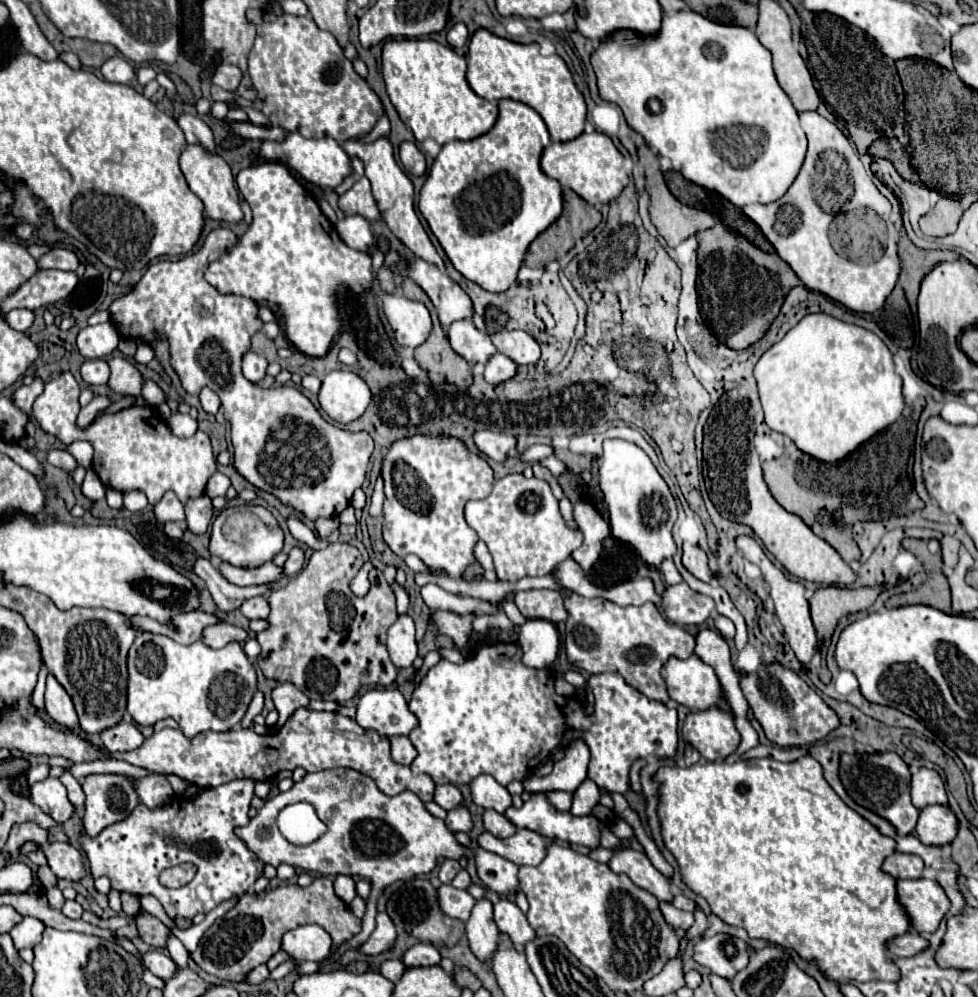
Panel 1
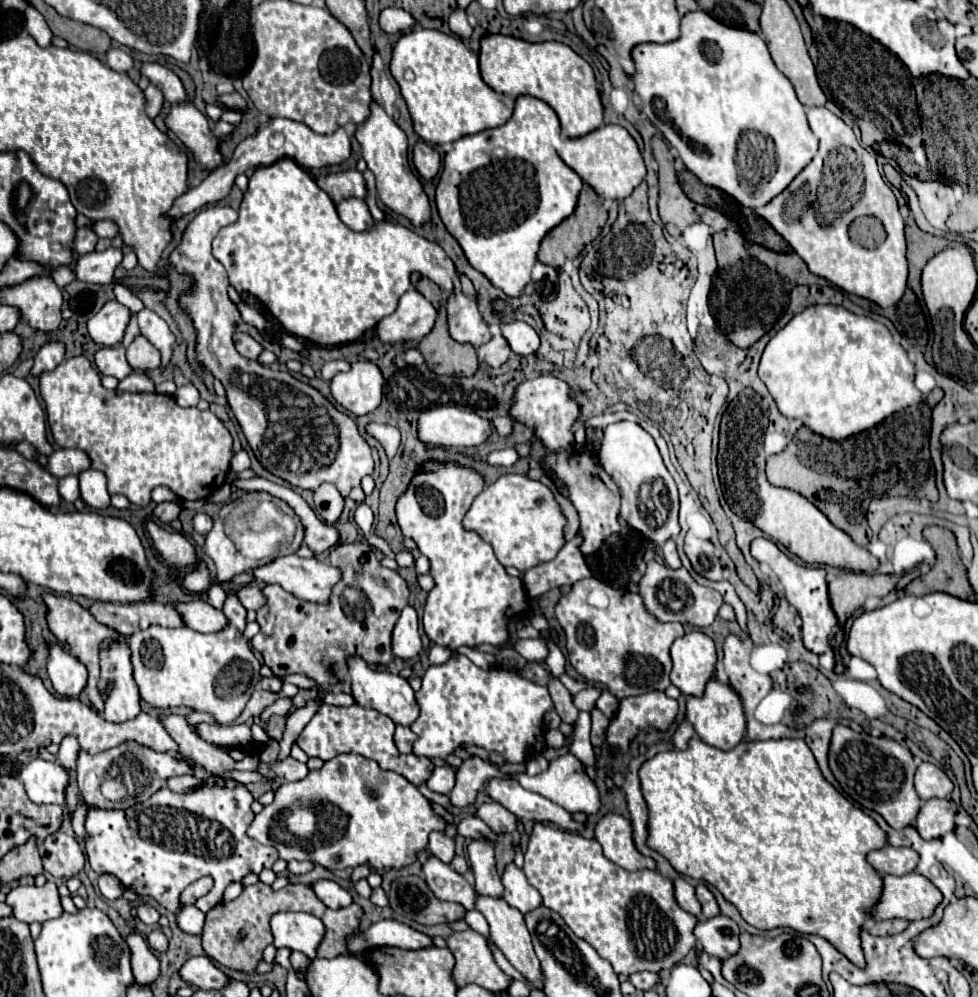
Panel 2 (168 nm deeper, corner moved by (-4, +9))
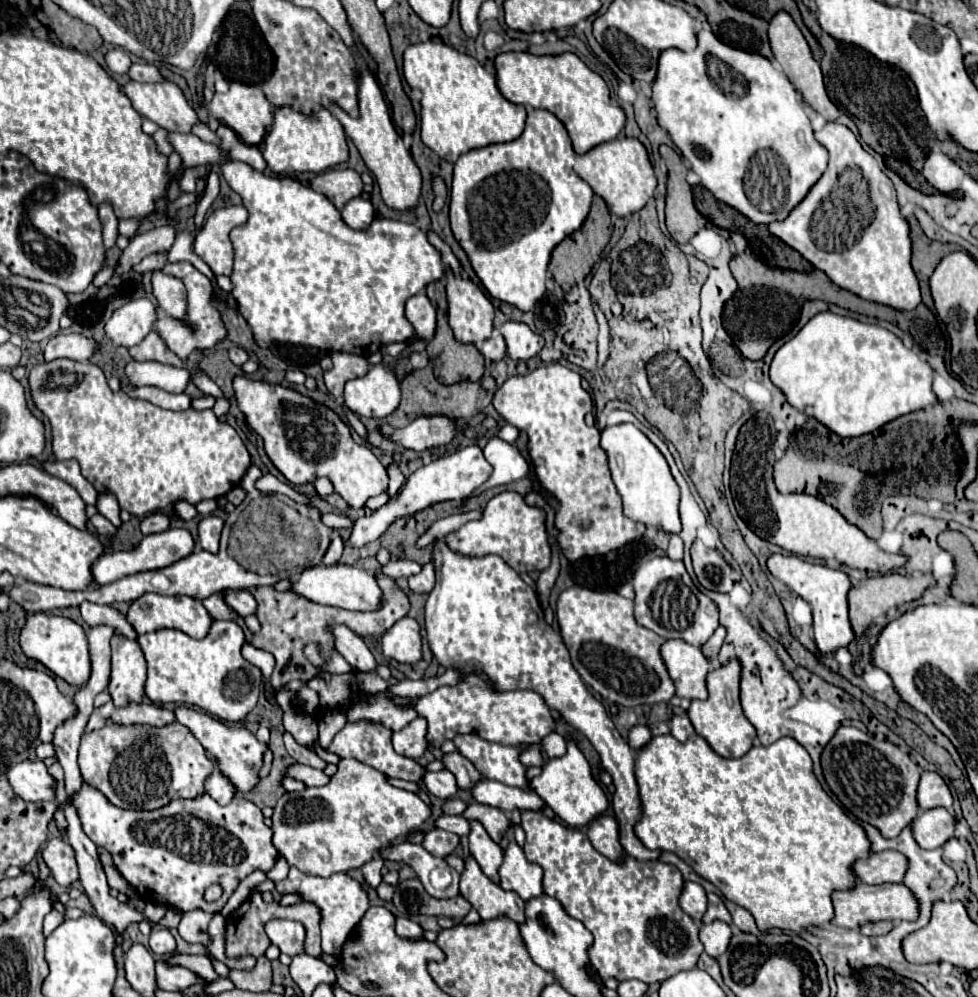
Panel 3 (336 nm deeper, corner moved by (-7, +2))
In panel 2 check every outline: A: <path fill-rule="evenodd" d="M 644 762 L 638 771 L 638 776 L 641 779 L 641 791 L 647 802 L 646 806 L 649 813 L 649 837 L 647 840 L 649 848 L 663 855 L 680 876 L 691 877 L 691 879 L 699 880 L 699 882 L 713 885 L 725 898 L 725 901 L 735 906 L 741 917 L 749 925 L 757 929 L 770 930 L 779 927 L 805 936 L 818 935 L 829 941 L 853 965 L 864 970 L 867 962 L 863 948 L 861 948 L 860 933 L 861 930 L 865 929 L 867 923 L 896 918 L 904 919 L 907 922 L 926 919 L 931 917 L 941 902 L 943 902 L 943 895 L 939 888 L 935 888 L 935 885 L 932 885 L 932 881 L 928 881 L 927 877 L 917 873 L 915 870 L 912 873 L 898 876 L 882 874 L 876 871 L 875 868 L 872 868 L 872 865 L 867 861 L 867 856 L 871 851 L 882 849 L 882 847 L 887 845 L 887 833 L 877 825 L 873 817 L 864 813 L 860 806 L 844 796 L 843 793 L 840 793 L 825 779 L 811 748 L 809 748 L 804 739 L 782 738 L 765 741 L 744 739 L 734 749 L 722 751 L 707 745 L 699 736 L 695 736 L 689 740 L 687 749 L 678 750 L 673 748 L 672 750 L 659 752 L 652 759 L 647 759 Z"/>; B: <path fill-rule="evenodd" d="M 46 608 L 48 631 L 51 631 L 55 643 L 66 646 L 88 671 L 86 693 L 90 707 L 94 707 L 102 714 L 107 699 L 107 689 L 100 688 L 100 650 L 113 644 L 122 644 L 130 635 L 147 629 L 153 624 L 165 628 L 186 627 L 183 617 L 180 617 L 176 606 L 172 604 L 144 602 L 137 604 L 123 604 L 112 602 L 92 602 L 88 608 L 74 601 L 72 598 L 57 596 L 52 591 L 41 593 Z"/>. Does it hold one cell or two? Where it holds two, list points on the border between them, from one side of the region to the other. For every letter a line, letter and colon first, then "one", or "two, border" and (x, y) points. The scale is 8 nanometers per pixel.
A: two, border (882, 874), (882, 891), (871, 912), (873, 920)
B: two, border (88, 608), (100, 623), (106, 624), (126, 637)

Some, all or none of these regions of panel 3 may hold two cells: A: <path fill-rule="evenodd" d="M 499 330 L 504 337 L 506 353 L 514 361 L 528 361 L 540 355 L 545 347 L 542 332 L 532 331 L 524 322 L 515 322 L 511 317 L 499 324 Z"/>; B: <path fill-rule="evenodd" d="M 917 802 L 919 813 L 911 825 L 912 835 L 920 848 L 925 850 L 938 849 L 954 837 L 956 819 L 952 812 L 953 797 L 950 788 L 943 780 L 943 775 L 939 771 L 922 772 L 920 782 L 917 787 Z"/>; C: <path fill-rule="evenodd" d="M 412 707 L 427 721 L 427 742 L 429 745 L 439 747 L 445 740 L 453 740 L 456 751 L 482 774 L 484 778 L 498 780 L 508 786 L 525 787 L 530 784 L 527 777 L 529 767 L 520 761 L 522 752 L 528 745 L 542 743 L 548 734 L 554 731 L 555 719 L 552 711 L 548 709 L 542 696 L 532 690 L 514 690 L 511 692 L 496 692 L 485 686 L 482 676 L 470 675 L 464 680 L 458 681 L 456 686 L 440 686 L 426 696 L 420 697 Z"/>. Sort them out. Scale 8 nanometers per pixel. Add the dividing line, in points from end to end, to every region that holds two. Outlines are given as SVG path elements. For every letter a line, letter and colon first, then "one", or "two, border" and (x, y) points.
A: one
B: two, border (920, 810), (938, 806), (951, 810)
C: two, border (453, 739), (459, 733), (474, 732), (490, 741), (508, 745), (523, 742), (529, 744)

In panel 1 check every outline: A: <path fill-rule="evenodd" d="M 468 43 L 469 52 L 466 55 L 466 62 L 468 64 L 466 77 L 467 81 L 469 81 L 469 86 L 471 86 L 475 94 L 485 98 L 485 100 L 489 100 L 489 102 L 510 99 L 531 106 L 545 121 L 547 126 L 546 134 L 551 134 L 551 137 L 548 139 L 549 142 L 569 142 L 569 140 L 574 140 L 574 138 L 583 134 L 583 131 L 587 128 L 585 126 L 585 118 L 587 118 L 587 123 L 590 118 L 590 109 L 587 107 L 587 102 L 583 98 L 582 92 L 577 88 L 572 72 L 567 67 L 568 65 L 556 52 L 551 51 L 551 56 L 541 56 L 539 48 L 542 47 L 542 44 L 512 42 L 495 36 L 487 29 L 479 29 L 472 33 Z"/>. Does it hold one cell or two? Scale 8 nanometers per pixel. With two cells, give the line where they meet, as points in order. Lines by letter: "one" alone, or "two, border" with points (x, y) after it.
A: one

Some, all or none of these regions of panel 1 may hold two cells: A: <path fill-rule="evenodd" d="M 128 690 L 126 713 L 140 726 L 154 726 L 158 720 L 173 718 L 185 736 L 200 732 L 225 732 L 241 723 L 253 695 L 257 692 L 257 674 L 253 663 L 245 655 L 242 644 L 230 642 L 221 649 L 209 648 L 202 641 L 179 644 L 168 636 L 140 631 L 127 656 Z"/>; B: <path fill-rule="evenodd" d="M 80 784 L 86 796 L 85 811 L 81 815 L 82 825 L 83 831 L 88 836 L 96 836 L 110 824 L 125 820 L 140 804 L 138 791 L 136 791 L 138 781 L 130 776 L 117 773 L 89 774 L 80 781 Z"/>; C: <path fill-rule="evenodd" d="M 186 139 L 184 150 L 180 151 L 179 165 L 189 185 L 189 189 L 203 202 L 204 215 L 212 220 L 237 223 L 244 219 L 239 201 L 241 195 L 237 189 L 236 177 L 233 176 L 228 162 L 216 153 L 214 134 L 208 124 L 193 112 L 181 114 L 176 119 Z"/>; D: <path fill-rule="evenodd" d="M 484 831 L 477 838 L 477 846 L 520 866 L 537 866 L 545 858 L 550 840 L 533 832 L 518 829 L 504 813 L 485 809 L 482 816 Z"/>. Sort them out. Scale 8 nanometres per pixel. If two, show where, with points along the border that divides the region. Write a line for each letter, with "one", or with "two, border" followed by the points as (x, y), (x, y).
A: one
B: one
C: two, border (186, 143), (200, 142), (214, 152)
D: two, border (518, 829), (509, 837), (503, 838), (484, 831)

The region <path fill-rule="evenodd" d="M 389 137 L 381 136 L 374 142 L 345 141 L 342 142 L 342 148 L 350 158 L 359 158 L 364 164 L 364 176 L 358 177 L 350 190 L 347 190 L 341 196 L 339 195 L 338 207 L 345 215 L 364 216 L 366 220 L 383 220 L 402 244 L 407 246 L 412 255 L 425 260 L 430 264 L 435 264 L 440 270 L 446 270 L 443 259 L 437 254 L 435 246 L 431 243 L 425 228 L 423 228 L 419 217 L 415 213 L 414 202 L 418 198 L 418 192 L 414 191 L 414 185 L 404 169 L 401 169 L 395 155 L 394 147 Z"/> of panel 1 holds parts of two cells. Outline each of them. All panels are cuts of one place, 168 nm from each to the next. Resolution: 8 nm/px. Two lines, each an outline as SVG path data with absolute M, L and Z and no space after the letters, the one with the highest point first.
M381 136L374 142L361 141L345 141L342 142L342 148L350 156L350 158L359 158L364 164L364 176L369 179L371 189L377 207L381 212L381 220L383 220L402 244L407 246L412 255L425 260L430 264L435 264L440 270L446 270L443 259L437 254L435 246L431 243L425 228L423 228L419 217L415 213L414 202L418 198L418 192L414 191L414 185L404 169L401 169L395 155L393 155L394 147L389 137Z
M365 176L358 177L353 187L339 195L338 199L338 207L345 215L360 214L370 223L381 220L381 212L375 202L371 183Z

